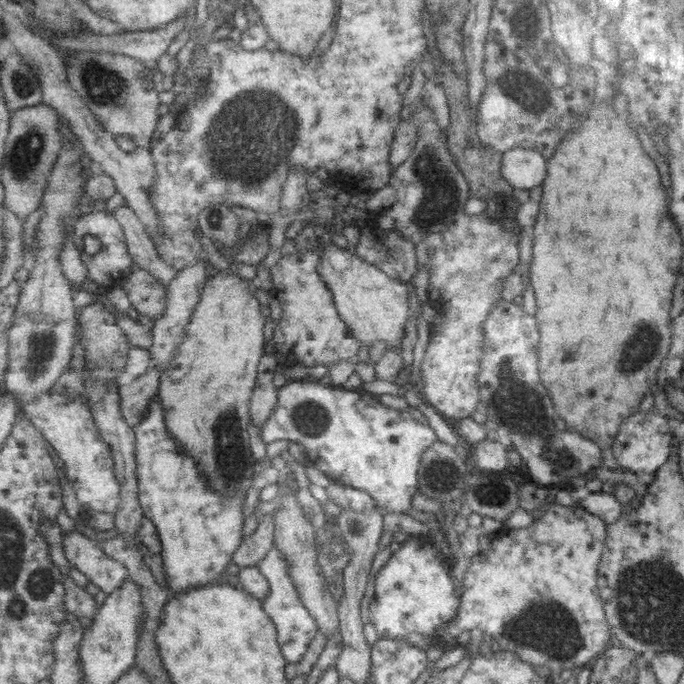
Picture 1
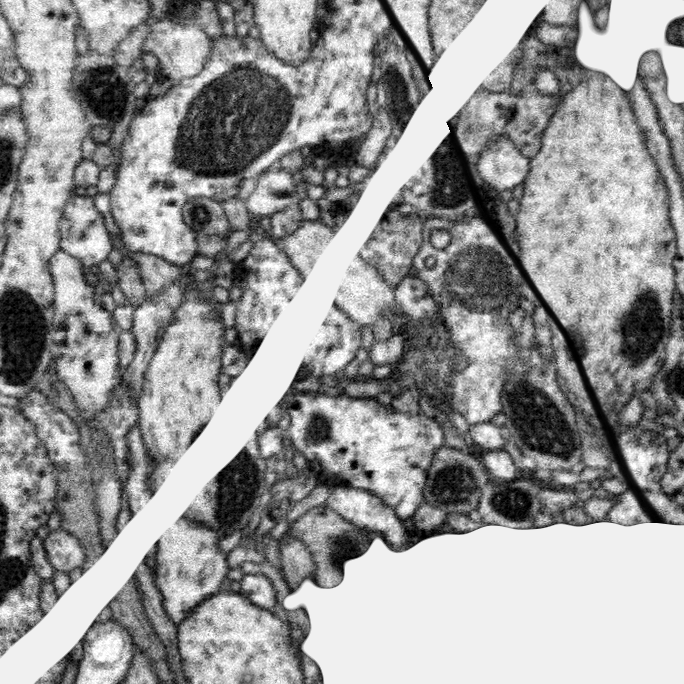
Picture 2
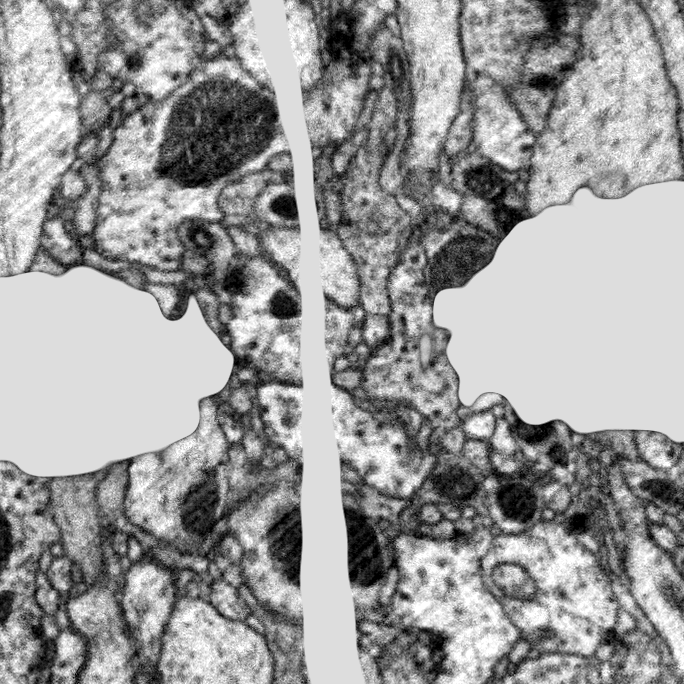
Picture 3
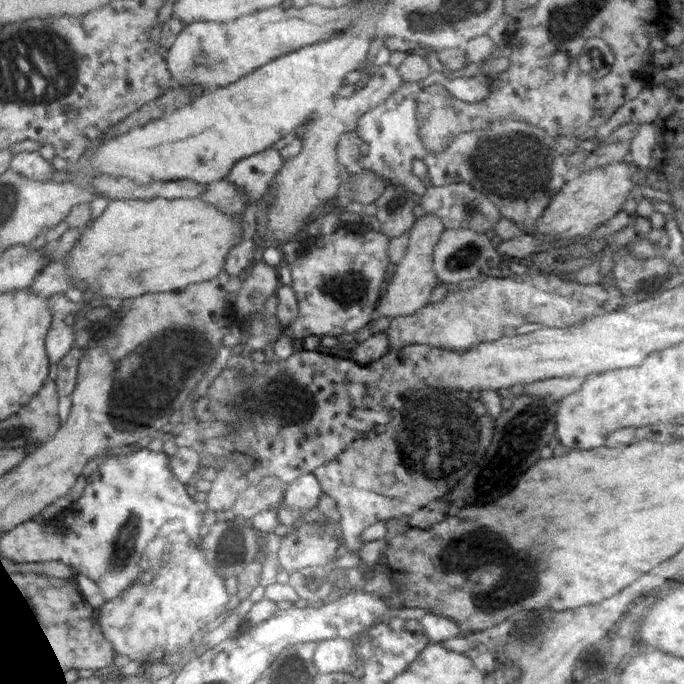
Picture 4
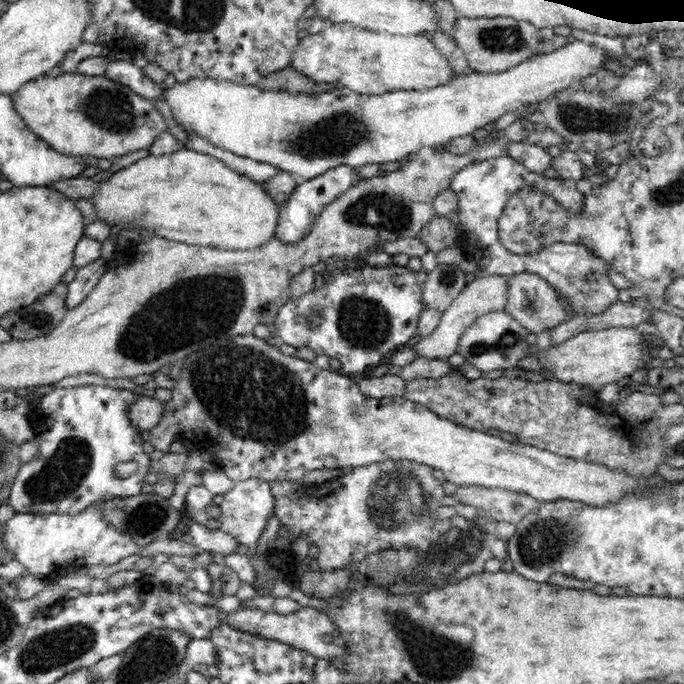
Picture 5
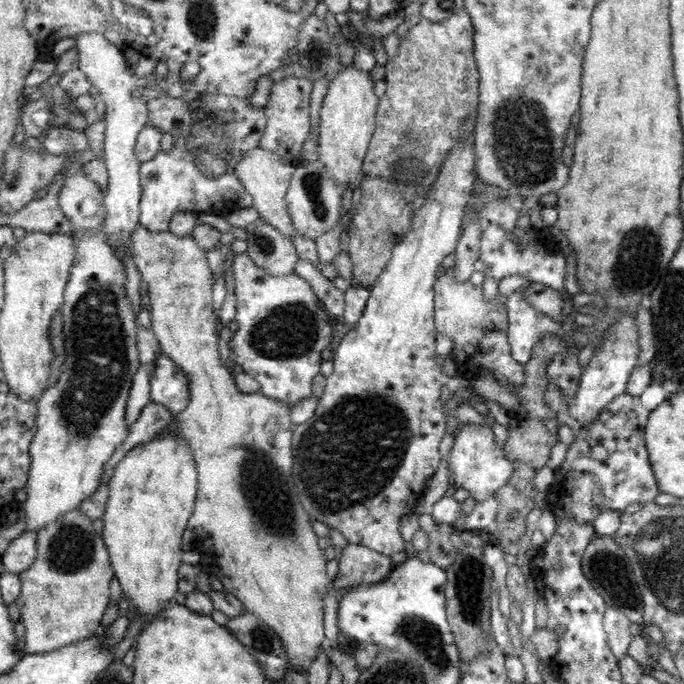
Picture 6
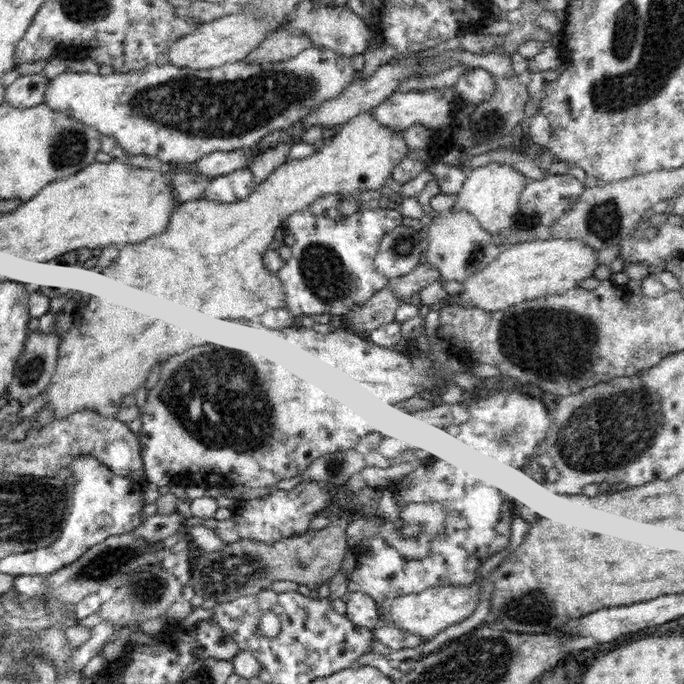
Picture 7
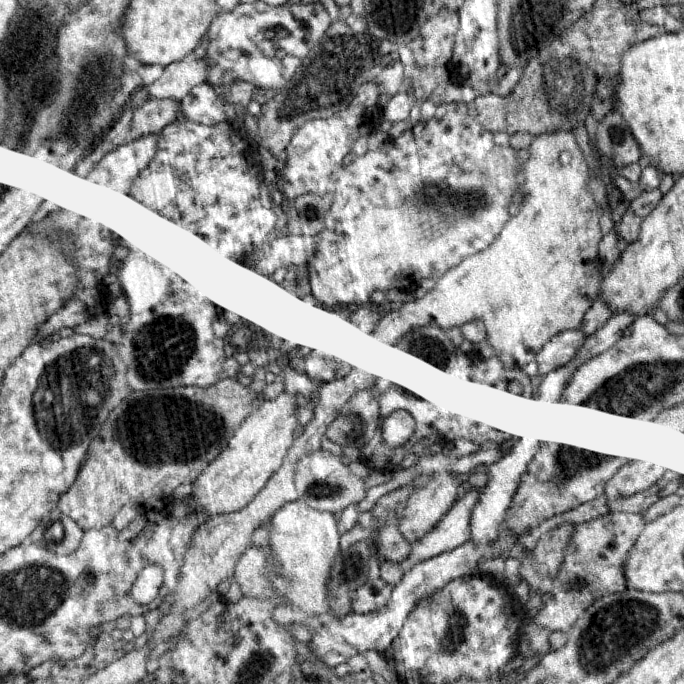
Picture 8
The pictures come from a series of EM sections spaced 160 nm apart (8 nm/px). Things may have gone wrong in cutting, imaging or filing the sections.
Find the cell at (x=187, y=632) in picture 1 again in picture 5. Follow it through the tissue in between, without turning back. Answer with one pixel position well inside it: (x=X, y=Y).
(x=3, y=253)

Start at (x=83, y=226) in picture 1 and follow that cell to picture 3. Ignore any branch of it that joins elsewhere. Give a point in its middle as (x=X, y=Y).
(x=58, y=238)

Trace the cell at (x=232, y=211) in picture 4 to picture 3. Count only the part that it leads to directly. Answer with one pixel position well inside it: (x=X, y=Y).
(x=163, y=299)

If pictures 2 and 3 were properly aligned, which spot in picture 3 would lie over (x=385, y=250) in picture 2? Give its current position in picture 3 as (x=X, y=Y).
(x=376, y=247)

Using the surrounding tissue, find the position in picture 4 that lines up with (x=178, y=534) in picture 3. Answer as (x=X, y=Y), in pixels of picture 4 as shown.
(x=114, y=264)

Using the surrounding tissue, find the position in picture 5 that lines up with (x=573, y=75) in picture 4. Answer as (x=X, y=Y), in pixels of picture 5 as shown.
(x=672, y=230)

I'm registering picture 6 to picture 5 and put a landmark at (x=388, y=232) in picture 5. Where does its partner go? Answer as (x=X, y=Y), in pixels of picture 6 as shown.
(x=205, y=291)

